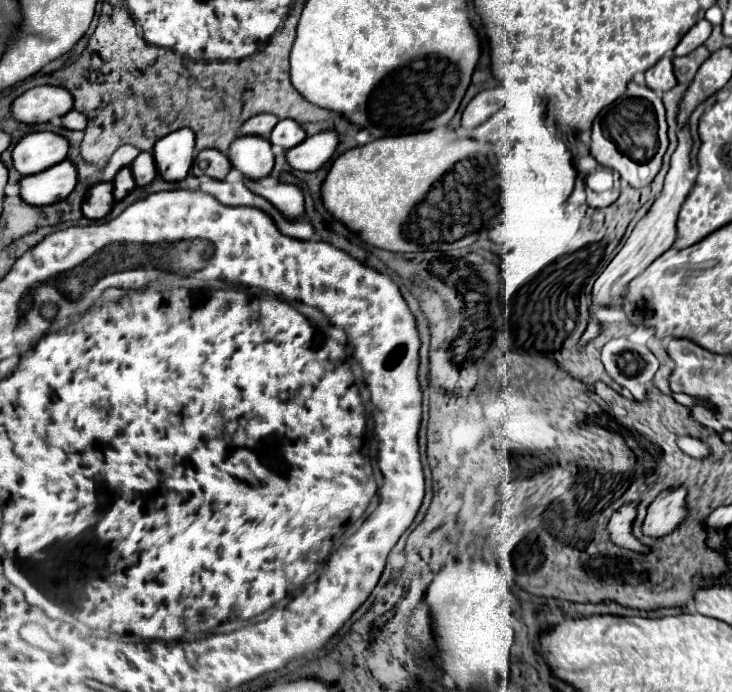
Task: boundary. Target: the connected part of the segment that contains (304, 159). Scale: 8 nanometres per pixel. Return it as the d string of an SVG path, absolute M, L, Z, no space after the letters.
M326 130L326 132L318 132L314 136L306 138L296 148L288 150L286 158L292 168L304 170L304 172L314 172L332 158L336 146L338 146L338 132Z

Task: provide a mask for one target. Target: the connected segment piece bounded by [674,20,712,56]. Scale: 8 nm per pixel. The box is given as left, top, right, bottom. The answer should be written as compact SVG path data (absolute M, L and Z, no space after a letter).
M700 20L682 40L680 44L674 48L674 56L686 56L688 52L696 50L698 46L702 46L708 38L710 38L710 32L712 32L712 24L708 20Z

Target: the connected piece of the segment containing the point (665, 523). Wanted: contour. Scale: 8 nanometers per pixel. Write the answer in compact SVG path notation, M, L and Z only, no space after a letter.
M684 488L662 492L660 498L648 510L648 516L644 522L644 532L650 536L664 536L664 534L676 530L686 518L684 498L686 498Z

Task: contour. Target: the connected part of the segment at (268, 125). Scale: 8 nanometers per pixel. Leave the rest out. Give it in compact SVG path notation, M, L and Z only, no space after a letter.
M268 112L256 114L256 116L252 116L248 122L244 122L244 126L240 128L238 134L240 134L240 136L242 136L242 134L258 134L258 136L268 138L270 132L272 132L272 128L276 126L276 122L278 122L278 116L272 116L272 114L268 114Z

